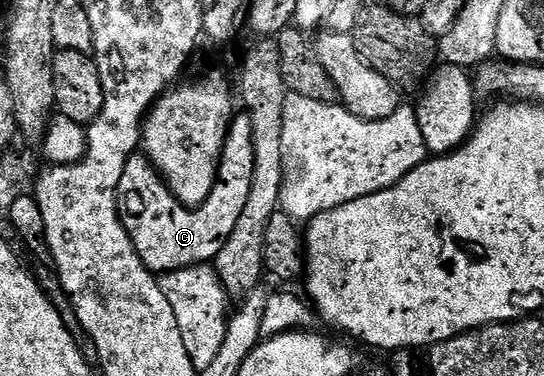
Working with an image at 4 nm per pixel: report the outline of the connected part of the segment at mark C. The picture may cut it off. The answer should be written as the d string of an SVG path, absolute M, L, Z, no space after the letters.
M240 114L228 126L228 136L224 140L224 148L220 152L218 167L214 172L214 183L206 199L200 203L199 208L189 210L184 206L171 208L168 200L173 199L171 190L164 183L159 172L152 167L147 155L134 154L126 162L122 170L122 178L118 182L116 191L116 213L120 215L122 226L128 231L130 242L148 271L153 274L171 274L180 272L183 268L195 268L215 261L216 252L221 242L230 234L246 206L246 173L250 168L250 132L252 120L246 114Z

